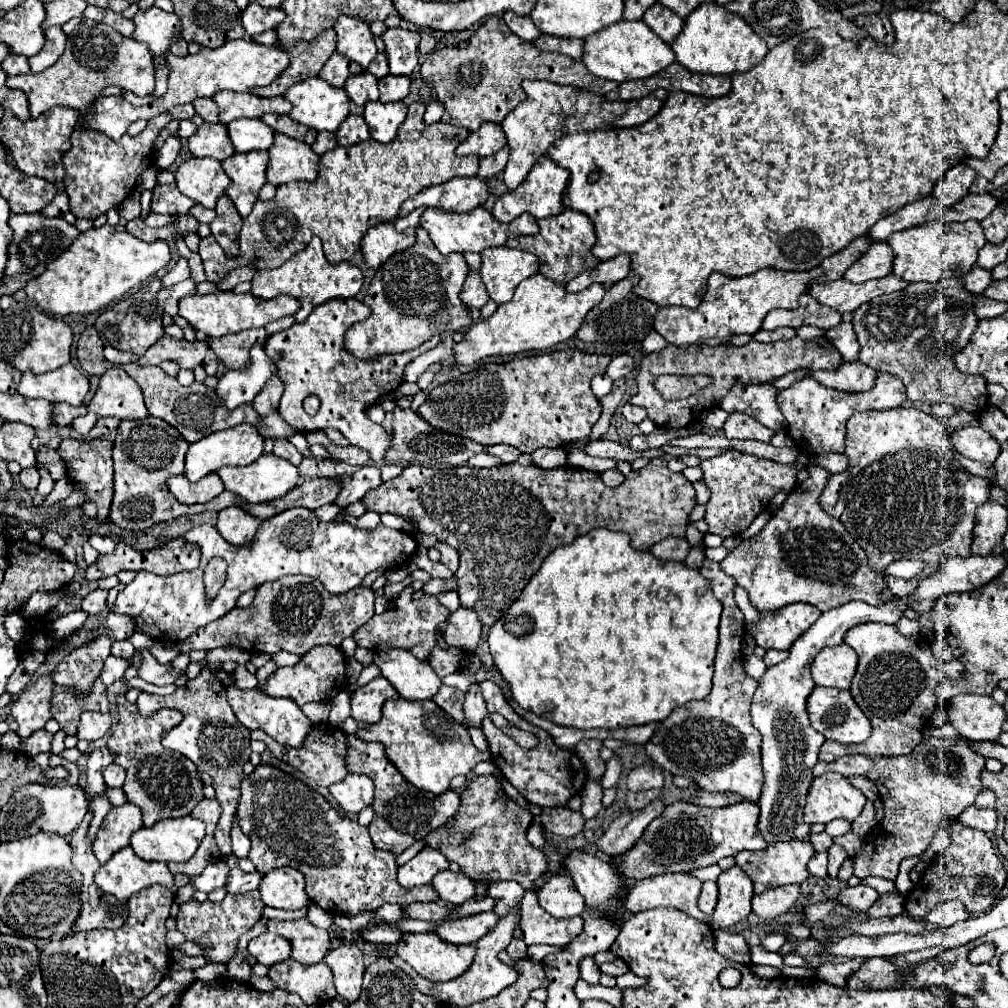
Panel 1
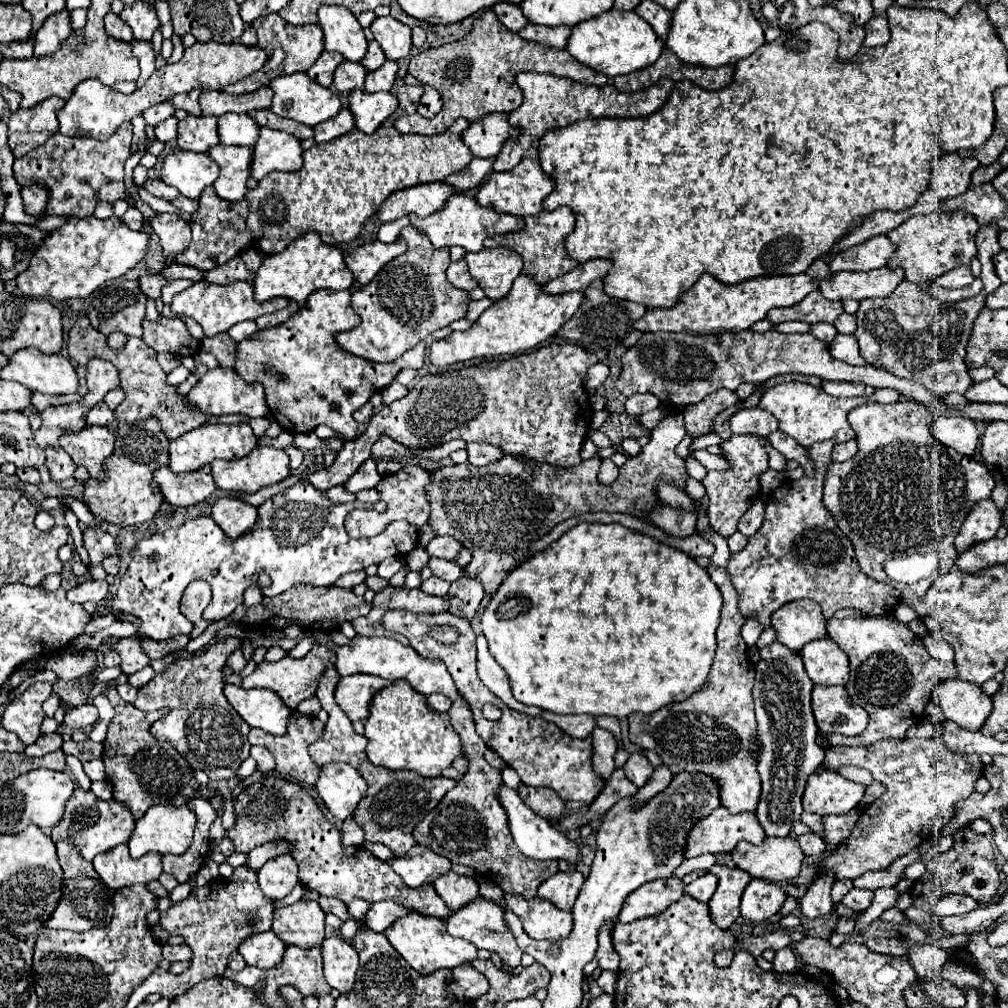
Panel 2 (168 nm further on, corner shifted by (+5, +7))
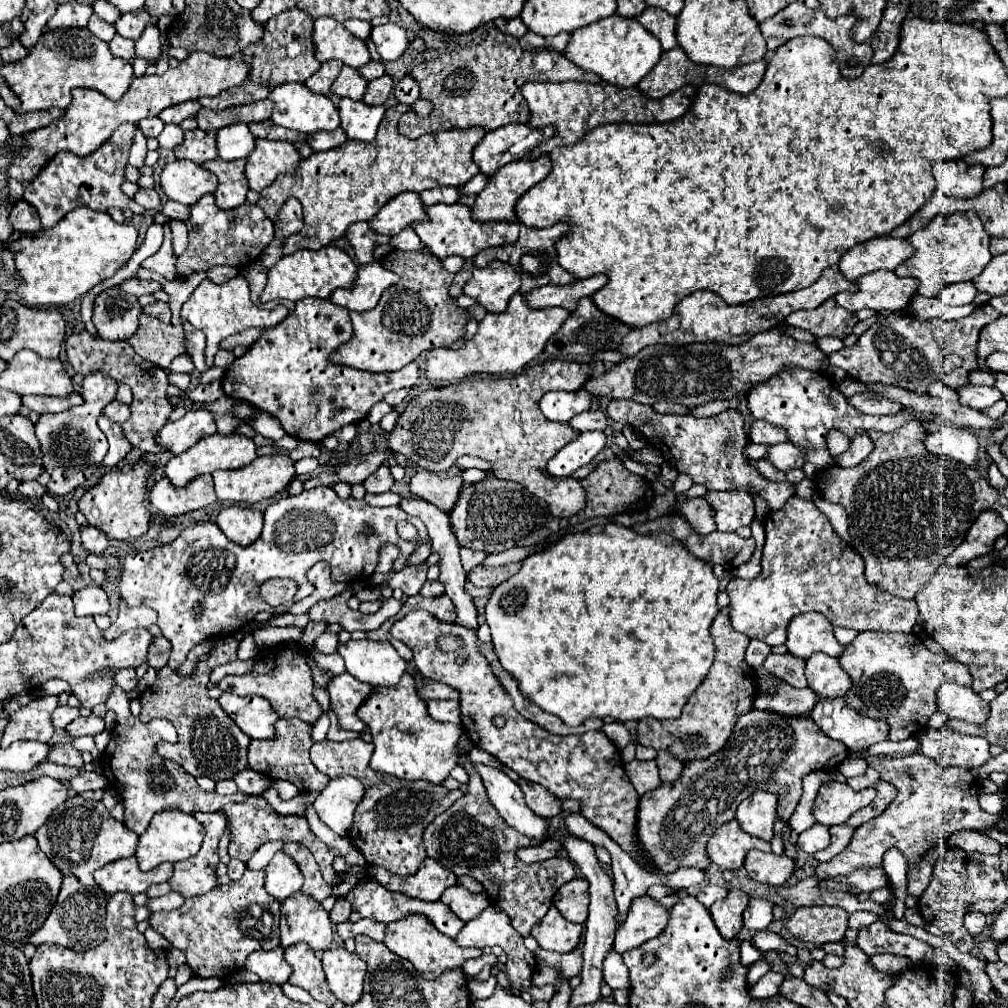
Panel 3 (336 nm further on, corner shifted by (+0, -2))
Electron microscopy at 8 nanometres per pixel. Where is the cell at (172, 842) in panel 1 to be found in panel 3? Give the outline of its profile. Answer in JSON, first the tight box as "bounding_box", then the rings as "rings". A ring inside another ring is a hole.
{"bounding_box":[137,812,205,872],"rings":[[[157,812],[149,824],[149,828],[145,830],[145,834],[139,836],[139,846],[137,846],[137,860],[139,860],[139,868],[143,872],[153,870],[155,866],[163,864],[163,862],[179,862],[179,860],[187,860],[189,856],[195,856],[201,848],[201,842],[205,838],[205,828],[191,816],[185,812]]]}

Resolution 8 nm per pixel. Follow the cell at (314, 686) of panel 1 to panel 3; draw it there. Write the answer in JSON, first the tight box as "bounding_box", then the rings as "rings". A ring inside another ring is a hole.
{"bounding_box":[217,644,321,724],"rings":[[[281,644],[277,652],[255,662],[253,670],[243,676],[227,676],[217,682],[217,688],[237,696],[263,696],[279,718],[299,718],[307,724],[315,724],[321,716],[321,706],[313,698],[313,672],[307,664],[307,656],[295,652],[289,644]]]}

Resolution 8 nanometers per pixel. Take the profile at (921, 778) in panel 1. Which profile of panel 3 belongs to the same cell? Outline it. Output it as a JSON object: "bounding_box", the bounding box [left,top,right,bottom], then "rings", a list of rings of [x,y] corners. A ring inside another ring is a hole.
{"bounding_box":[817,752,999,878],"rings":[[[921,752],[907,756],[875,756],[869,760],[869,766],[873,766],[883,780],[897,788],[897,796],[883,814],[861,824],[853,832],[849,846],[837,854],[837,858],[817,866],[819,878],[845,876],[861,866],[877,866],[891,846],[899,848],[907,862],[913,862],[913,858],[921,858],[925,850],[931,850],[937,842],[947,840],[949,834],[957,830],[993,830],[999,822],[999,814],[981,810],[977,802],[979,782],[965,768],[943,768],[931,758],[925,758]]]}

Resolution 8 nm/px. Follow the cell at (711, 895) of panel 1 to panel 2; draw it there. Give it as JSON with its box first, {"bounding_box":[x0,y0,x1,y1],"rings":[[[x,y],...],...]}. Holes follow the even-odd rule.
{"bounding_box":[686,873,718,903],"rings":[[[708,873],[708,875],[698,877],[696,881],[688,883],[688,885],[686,885],[686,893],[688,893],[690,897],[694,897],[696,901],[708,903],[710,897],[714,895],[714,891],[716,891],[716,881],[718,881],[718,879],[716,879],[712,873]]]}

